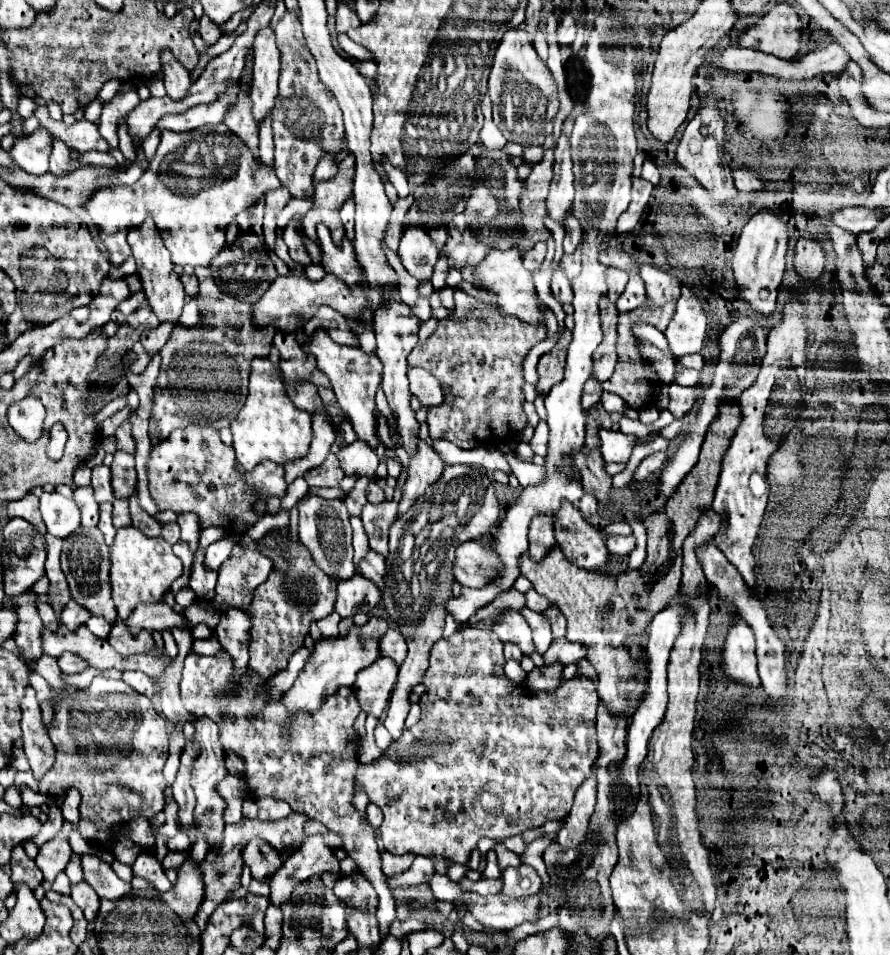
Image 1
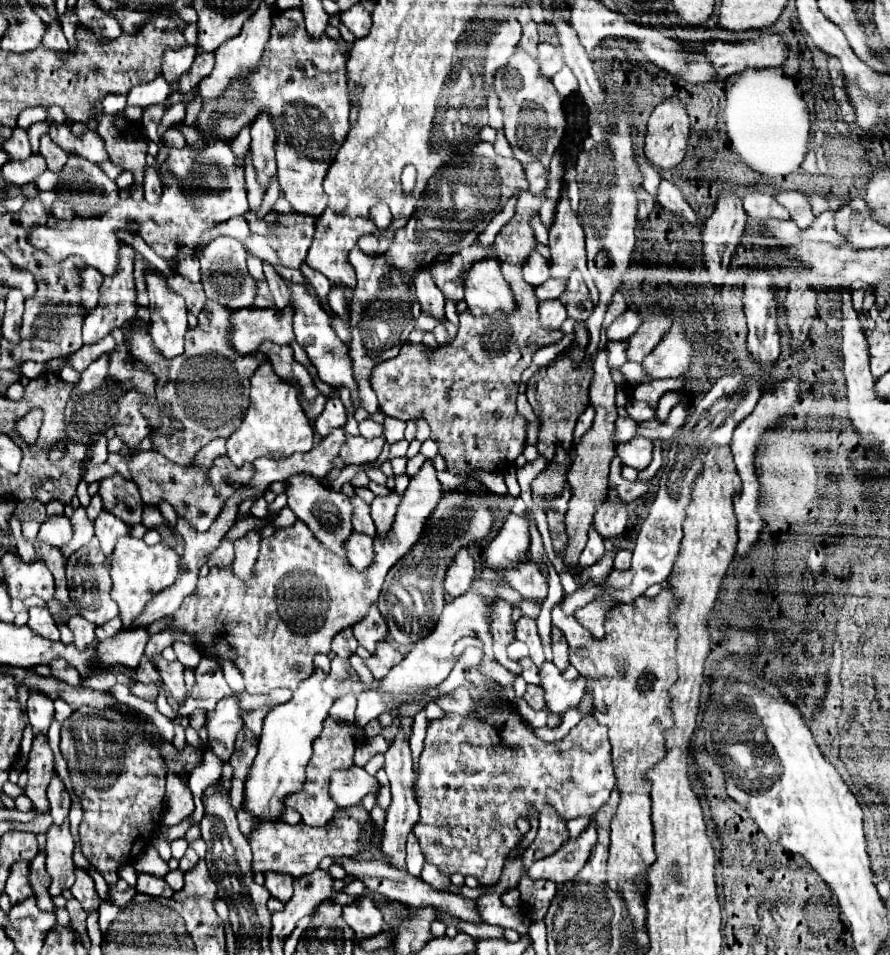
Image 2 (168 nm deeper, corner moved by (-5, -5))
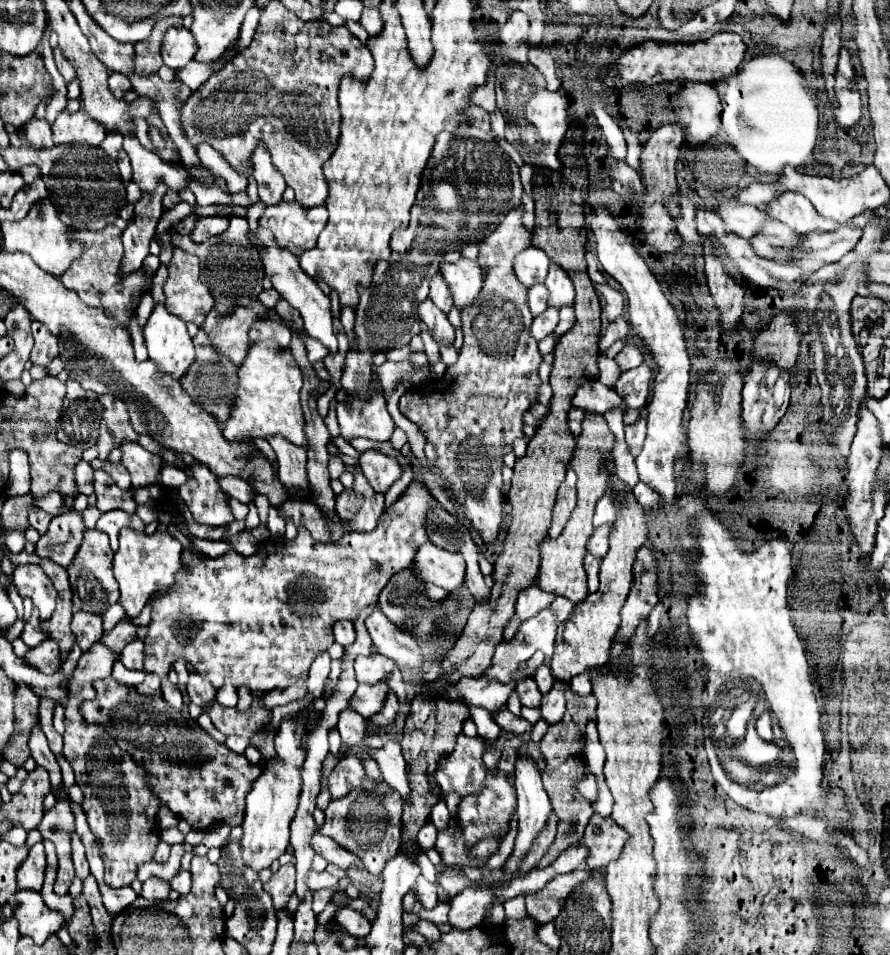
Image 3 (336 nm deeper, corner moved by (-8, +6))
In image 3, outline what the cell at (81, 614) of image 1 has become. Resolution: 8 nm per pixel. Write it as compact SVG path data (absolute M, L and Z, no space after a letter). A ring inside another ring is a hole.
M76 612L72 618L72 632L82 650L88 650L96 640L102 638L102 618L90 612Z

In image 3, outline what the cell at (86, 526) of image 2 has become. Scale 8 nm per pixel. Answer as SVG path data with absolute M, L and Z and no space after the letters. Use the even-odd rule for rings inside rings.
M76 510L54 516L48 526L48 532L36 542L38 554L42 558L54 560L60 566L68 566L82 544L84 530L86 528L82 514Z

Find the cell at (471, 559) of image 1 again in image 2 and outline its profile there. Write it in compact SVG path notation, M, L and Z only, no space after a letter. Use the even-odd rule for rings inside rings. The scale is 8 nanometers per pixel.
M459 549L447 565L447 573L445 573L445 579L443 579L443 589L451 597L463 595L469 589L473 577L475 577L475 561L467 553L467 549Z

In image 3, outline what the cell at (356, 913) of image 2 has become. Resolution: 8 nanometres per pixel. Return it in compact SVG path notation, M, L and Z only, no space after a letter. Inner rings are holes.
M348 906L342 908L342 910L336 914L336 920L338 920L338 924L342 924L342 926L348 930L348 934L354 936L354 938L366 938L368 932L370 932L370 928L372 928L370 920L368 920L362 912L352 910L352 908L348 908Z

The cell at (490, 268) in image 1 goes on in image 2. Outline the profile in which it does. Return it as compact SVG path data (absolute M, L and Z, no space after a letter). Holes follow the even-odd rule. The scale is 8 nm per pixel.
M469 271L463 275L463 287L465 287L465 303L467 309L475 317L497 313L497 309L505 315L511 315L515 311L513 305L513 291L503 279L503 275L485 275L481 271Z

